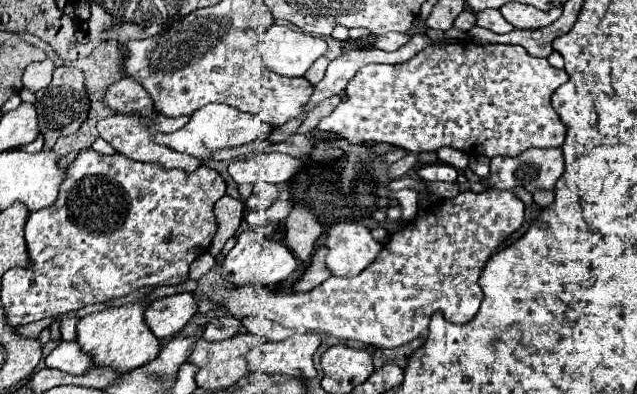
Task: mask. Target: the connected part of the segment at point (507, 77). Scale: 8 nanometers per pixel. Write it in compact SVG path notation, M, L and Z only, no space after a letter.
M457 41L457 43L437 43L427 45L423 51L419 51L415 57L411 57L405 63L397 65L381 65L371 63L357 71L357 75L347 83L345 95L341 103L333 109L331 115L323 117L319 121L321 131L335 133L339 137L345 137L351 143L389 143L397 145L411 153L423 153L423 151L437 151L441 147L455 147L459 151L465 151L467 155L485 155L485 157L497 157L497 155L519 155L529 147L561 147L565 137L565 125L561 123L559 115L551 107L551 93L559 89L563 83L567 83L567 73L563 69L555 69L547 63L547 59L531 57L521 45L475 45L471 41Z

